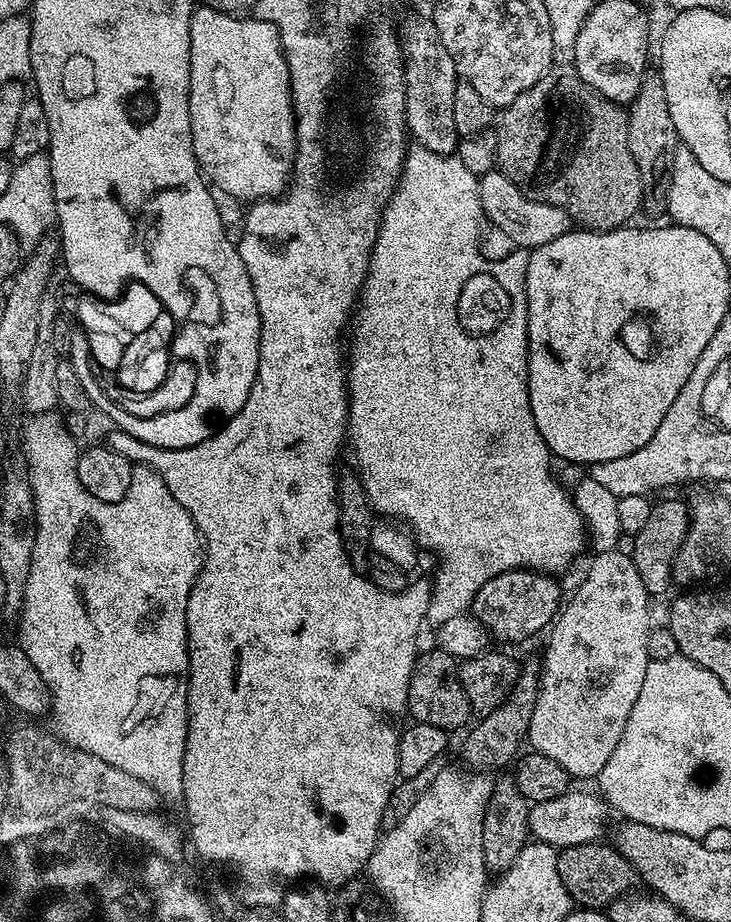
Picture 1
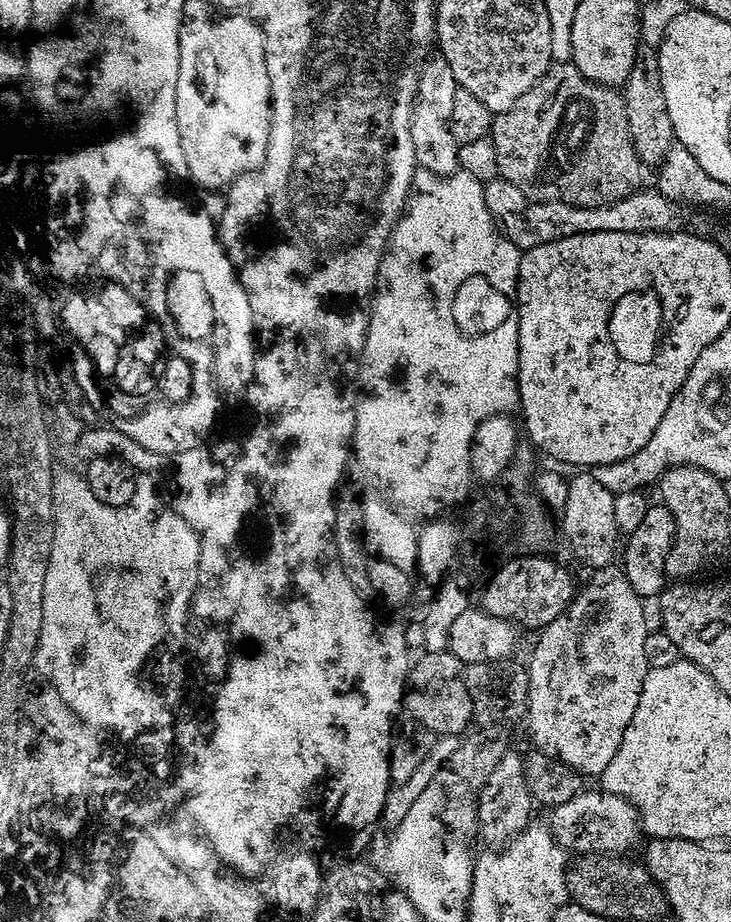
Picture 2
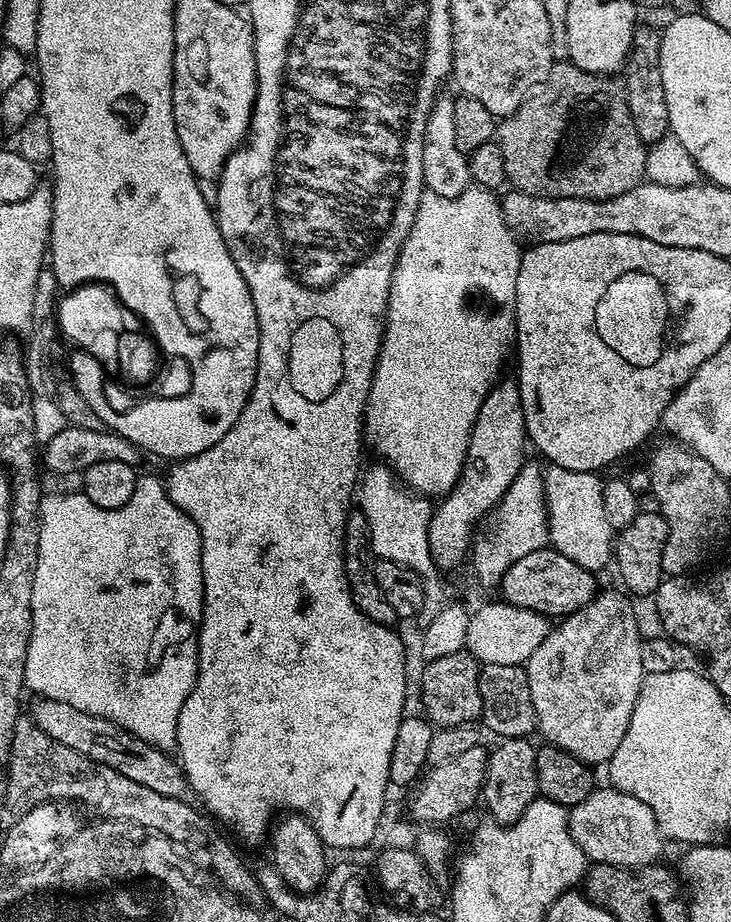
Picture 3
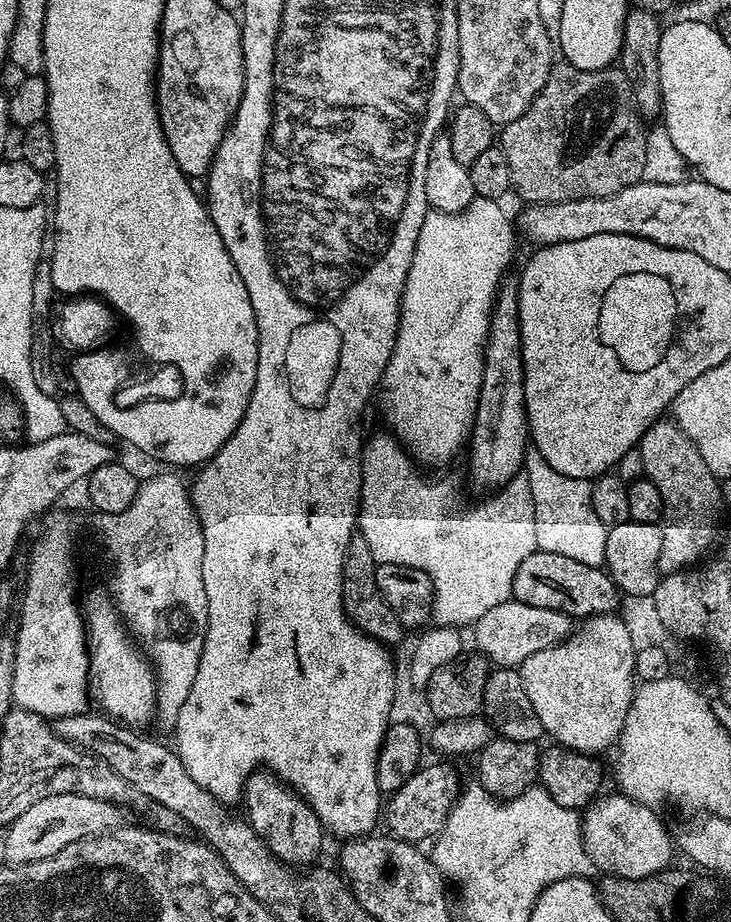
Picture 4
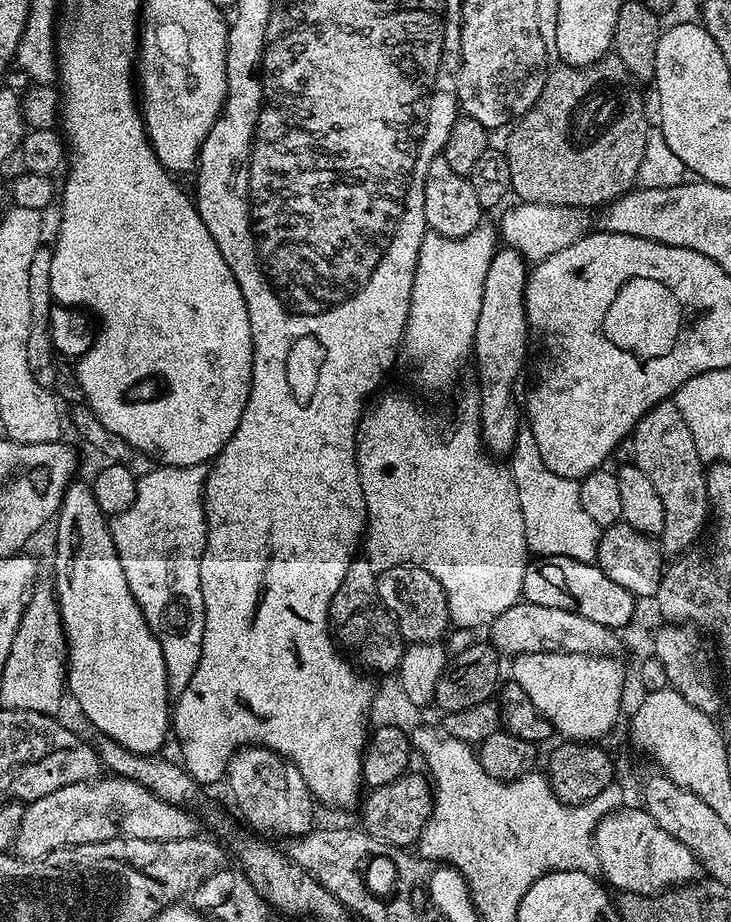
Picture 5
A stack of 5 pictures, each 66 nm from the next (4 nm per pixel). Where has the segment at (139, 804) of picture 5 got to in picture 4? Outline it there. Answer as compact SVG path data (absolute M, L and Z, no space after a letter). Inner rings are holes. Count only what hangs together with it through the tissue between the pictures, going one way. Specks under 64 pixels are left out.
M50 794L34 802L34 806L7 825L3 859L10 864L29 864L50 858L58 854L58 850L66 850L70 842L78 842L87 836L101 836L103 832L121 827L125 823L124 812L121 805L90 798L86 794Z

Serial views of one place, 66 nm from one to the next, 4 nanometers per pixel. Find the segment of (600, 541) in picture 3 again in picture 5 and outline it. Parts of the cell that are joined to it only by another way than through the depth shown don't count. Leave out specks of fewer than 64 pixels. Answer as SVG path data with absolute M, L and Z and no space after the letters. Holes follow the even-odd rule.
M527 426L520 428L510 460L514 486L518 486L529 553L540 558L565 556L578 562L593 563L602 529L594 522L594 518L590 518L590 514L586 514L586 510L582 510L579 483L554 474L546 462L542 462L542 454L538 454L538 442L534 442L534 434Z

